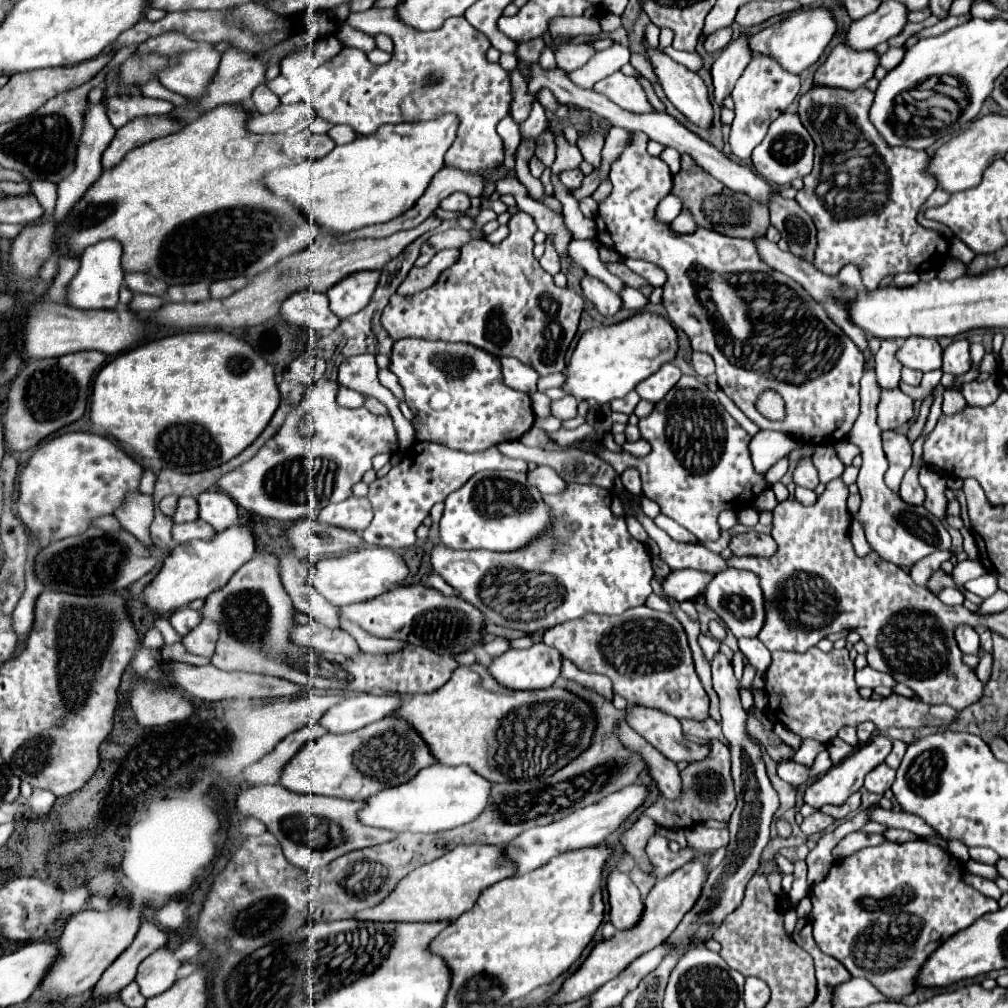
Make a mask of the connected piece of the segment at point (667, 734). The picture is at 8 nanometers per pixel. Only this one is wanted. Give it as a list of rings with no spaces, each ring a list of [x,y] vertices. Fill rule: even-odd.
[[[630,704],[626,708],[626,722],[672,762],[694,762],[708,754],[706,744],[688,742],[682,736],[680,722],[662,710]]]

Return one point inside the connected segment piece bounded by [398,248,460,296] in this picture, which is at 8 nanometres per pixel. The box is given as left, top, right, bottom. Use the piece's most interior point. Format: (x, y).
(419, 279)

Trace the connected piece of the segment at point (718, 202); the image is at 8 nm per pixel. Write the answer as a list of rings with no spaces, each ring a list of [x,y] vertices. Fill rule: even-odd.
[[[682,154],[680,172],[674,176],[672,194],[682,200],[682,210],[692,212],[694,222],[700,228],[714,230],[724,236],[752,238],[756,230],[764,234],[770,224],[768,210],[764,210],[764,206],[756,206],[756,202],[752,202],[752,198],[744,198],[744,194],[732,194],[732,190],[728,190],[722,182],[716,182],[710,174],[704,174],[704,170],[700,170],[700,166],[696,166],[696,162],[688,158],[688,154]]]

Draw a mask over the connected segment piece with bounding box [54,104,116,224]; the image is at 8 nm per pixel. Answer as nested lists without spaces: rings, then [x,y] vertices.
[[[88,104],[88,114],[84,116],[84,120],[86,120],[84,122],[84,134],[80,138],[80,150],[76,154],[76,170],[68,178],[64,178],[64,182],[58,184],[58,202],[56,202],[56,210],[54,210],[56,224],[68,214],[68,210],[72,210],[74,202],[78,202],[78,198],[84,196],[84,192],[96,182],[96,178],[100,178],[102,152],[106,150],[108,142],[112,142],[114,132],[116,132],[116,128],[110,124],[110,120],[106,116],[104,104]]]

